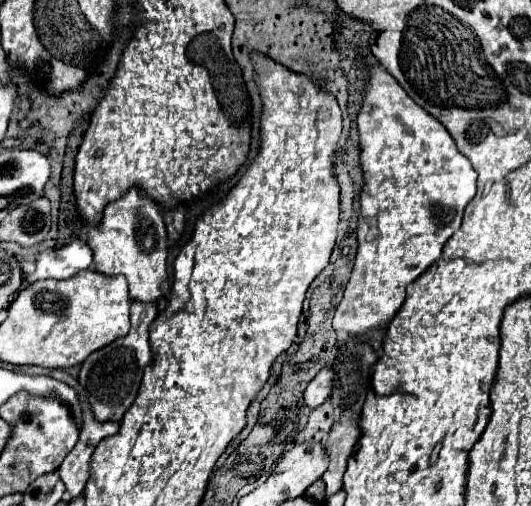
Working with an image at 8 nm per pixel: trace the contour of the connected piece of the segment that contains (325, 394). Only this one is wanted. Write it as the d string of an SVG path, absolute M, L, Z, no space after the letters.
M323 368L323 370L309 382L309 386L307 386L305 394L303 394L305 404L307 404L309 408L321 406L321 404L329 398L331 388L333 388L333 372Z

